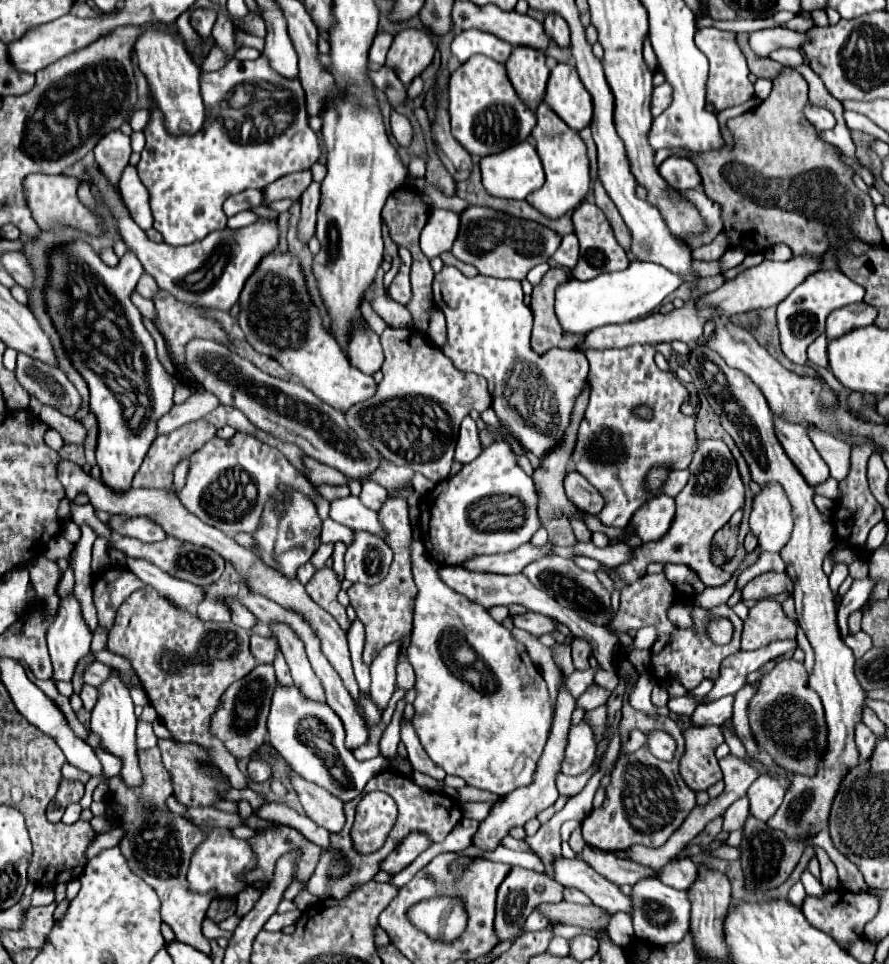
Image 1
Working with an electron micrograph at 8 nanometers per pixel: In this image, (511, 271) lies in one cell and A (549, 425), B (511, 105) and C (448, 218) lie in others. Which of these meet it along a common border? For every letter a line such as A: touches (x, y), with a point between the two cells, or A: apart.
A: touches (499, 277)
B: apart
C: touches (457, 233)

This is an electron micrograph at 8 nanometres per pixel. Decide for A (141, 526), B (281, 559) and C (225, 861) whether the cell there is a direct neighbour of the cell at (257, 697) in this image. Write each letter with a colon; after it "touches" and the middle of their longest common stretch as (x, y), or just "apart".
A: apart
B: apart
C: apart

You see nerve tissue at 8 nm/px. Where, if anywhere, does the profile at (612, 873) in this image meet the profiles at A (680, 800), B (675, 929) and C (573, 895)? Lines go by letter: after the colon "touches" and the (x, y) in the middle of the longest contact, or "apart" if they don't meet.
A: touches (600, 849)
B: touches (644, 878)
C: apart

